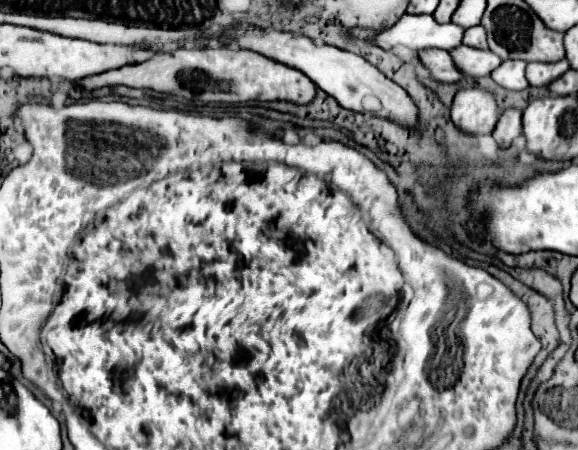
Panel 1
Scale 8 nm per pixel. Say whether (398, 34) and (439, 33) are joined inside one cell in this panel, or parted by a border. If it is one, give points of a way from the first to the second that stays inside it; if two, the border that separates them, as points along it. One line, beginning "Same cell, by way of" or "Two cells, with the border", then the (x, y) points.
Same cell, by way of (423, 38)

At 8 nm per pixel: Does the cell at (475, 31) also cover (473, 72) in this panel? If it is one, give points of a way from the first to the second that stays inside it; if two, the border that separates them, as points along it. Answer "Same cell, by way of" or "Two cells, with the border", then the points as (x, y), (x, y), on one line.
Two cells, with the border (462, 44), (465, 44), (466, 46), (471, 46), (472, 48), (479, 48), (482, 50), (489, 49)

